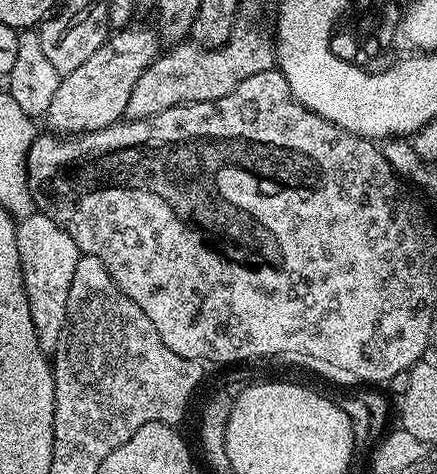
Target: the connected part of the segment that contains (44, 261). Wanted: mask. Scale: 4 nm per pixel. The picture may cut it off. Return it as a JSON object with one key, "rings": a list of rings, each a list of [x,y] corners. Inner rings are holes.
{"rings":[[[34,212],[30,216],[19,219],[16,235],[18,236],[18,260],[22,264],[22,276],[26,296],[30,304],[30,316],[34,319],[34,332],[38,336],[38,344],[45,352],[55,351],[56,341],[62,336],[62,328],[66,324],[66,312],[70,300],[70,284],[74,284],[74,268],[78,268],[81,252],[78,244],[70,240],[70,236],[48,214]]]}

